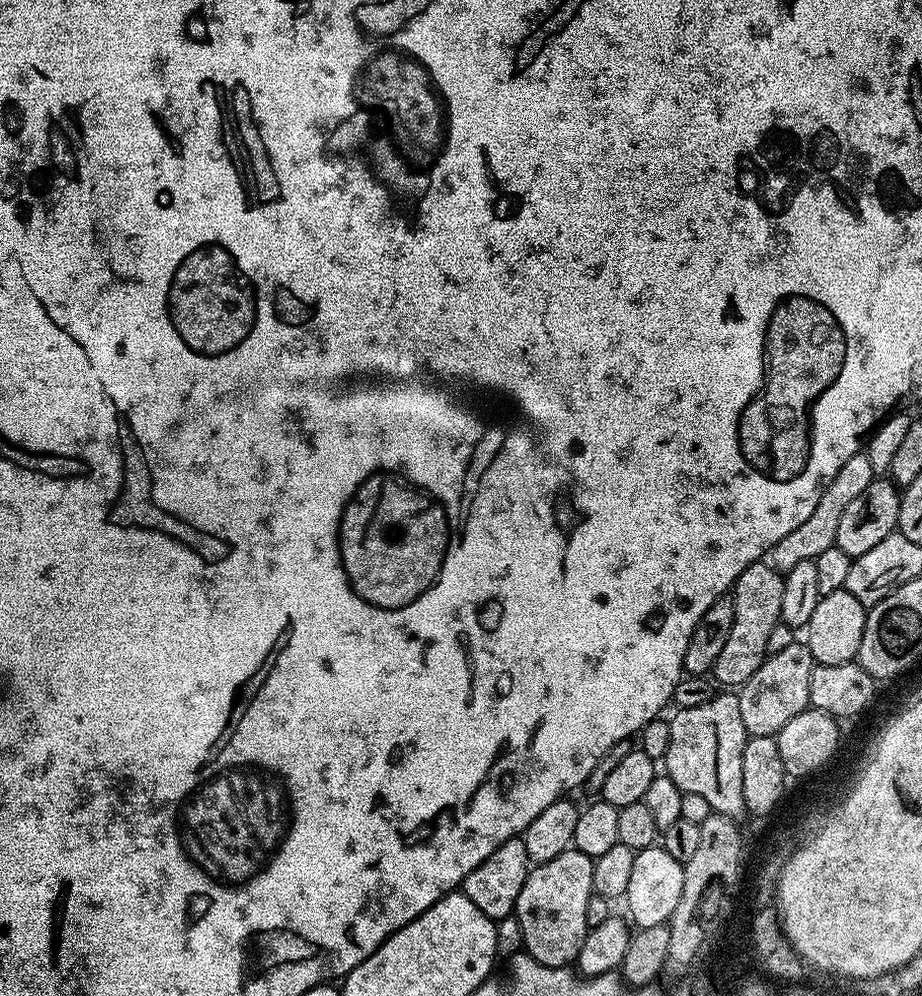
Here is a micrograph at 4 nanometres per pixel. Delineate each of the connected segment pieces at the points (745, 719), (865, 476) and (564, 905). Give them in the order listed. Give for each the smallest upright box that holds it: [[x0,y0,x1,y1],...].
[[738,642,814,736],[766,451,878,574],[514,846,593,968]]

